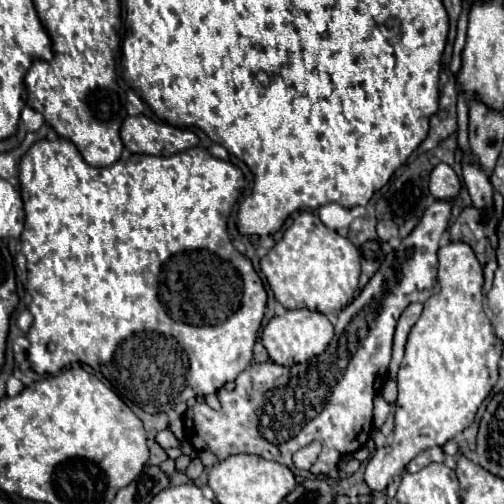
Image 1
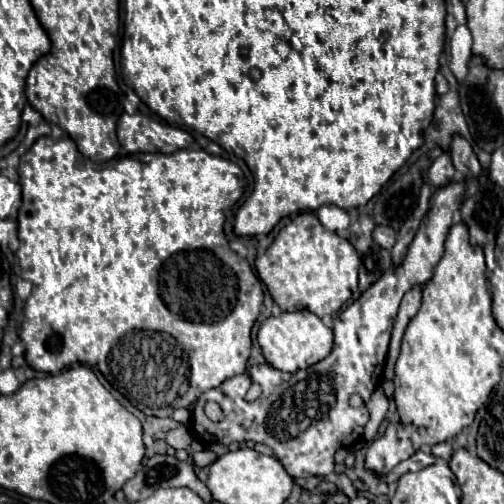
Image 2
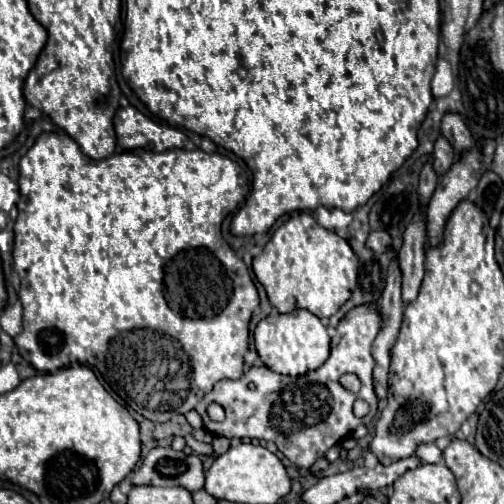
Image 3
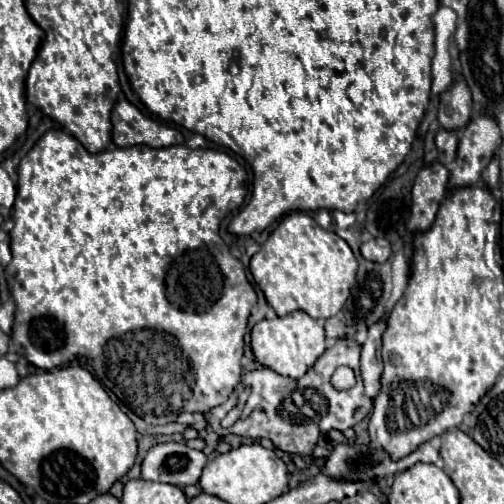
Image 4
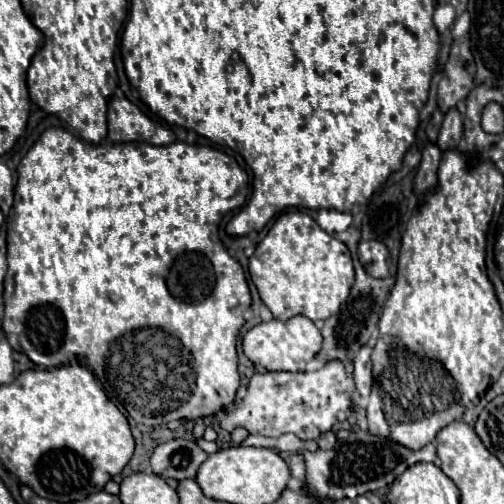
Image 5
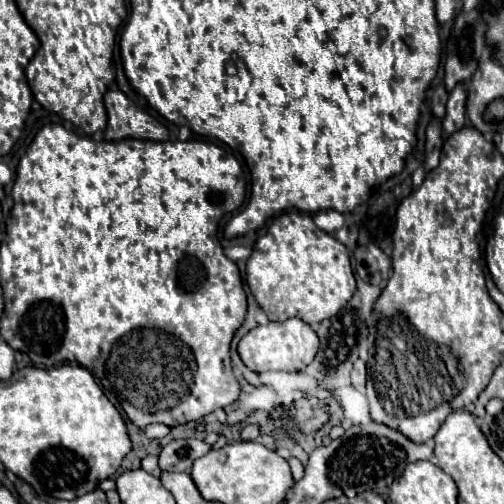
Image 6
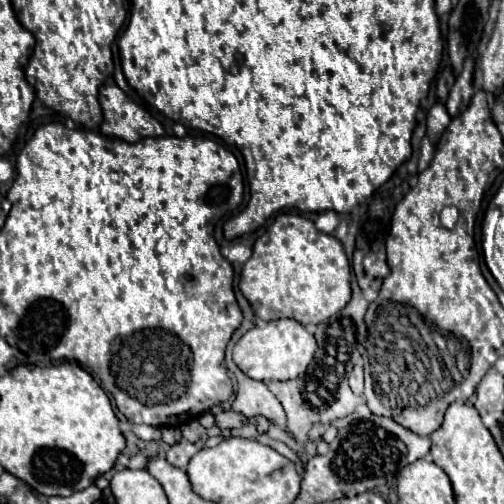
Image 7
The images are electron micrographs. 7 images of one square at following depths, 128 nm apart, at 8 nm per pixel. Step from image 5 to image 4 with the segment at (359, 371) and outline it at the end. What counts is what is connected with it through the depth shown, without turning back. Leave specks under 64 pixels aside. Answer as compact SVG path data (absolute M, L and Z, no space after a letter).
M384 320L380 324L374 324L368 330L368 338L362 344L362 356L360 356L360 372L364 380L364 394L368 398L374 398L376 392L380 392L380 376L384 362L380 360L380 340L384 332Z

